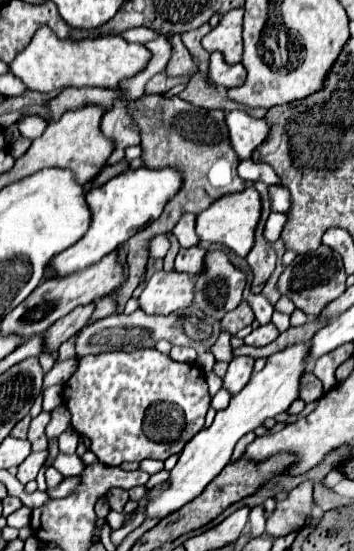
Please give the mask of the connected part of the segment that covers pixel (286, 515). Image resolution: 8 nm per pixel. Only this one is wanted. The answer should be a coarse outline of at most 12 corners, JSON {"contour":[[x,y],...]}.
{"contour":[[312,481],[278,501],[270,535],[288,535],[312,515]]}

